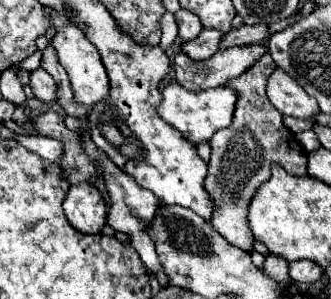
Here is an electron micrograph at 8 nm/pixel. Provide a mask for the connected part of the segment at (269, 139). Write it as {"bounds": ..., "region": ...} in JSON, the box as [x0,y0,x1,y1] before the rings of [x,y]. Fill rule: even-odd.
{"bounds":[206,55,308,251],"region":[[[264,55],[260,61],[252,65],[240,77],[228,81],[228,87],[238,91],[234,121],[230,127],[220,129],[210,139],[212,157],[208,163],[206,191],[216,203],[216,211],[212,215],[210,225],[232,245],[252,251],[252,231],[248,227],[246,209],[250,199],[254,197],[258,185],[262,185],[270,173],[270,163],[280,163],[290,175],[306,175],[306,159],[308,153],[296,141],[294,133],[288,131],[282,123],[282,115],[274,109],[266,97],[266,81],[270,73],[274,73],[276,65],[270,55]]]}

